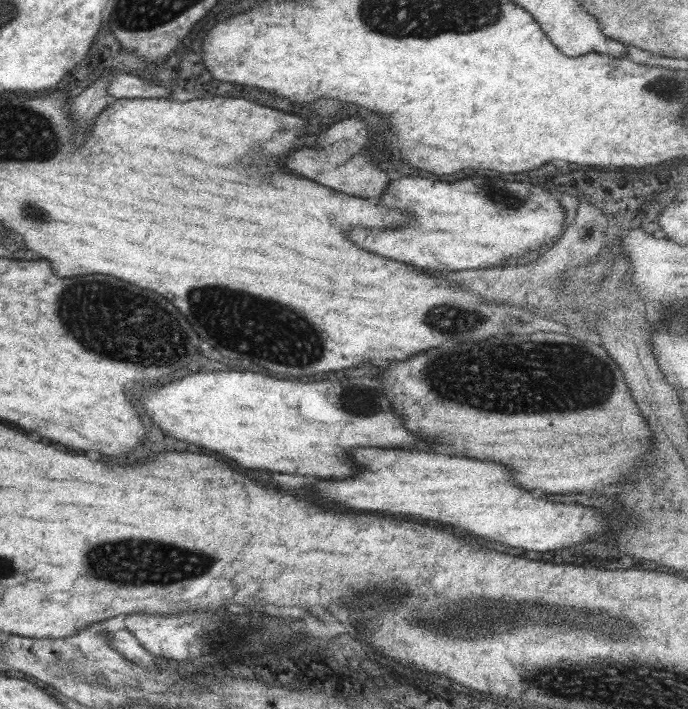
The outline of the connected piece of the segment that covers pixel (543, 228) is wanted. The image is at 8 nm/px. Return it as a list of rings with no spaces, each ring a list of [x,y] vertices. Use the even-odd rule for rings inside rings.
[[[463,175],[461,179],[453,180],[453,184],[445,184],[445,180],[440,179],[430,180],[429,176],[399,176],[389,182],[376,202],[389,210],[407,212],[407,215],[413,219],[408,223],[401,223],[398,227],[363,228],[365,232],[369,232],[365,236],[349,236],[349,232],[345,232],[345,238],[377,256],[403,262],[421,270],[431,269],[439,272],[482,269],[497,266],[503,261],[513,264],[518,256],[557,240],[554,238],[561,230],[565,215],[559,200],[549,191],[526,182],[509,183],[487,175],[471,175],[469,178]]]

